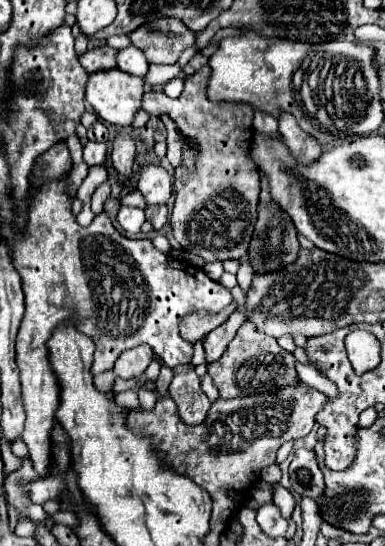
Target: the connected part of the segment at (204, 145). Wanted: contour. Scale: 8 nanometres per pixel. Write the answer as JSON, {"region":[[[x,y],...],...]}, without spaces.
{"region":[[[209,66],[199,68],[193,76],[185,78],[185,88],[179,98],[169,98],[165,92],[155,90],[145,92],[143,110],[169,114],[183,136],[199,144],[195,172],[187,172],[185,168],[175,170],[175,206],[171,212],[175,240],[183,250],[199,254],[205,262],[241,260],[253,236],[259,204],[259,172],[247,156],[253,138],[253,106],[245,102],[211,102],[207,98],[209,78]]]}

